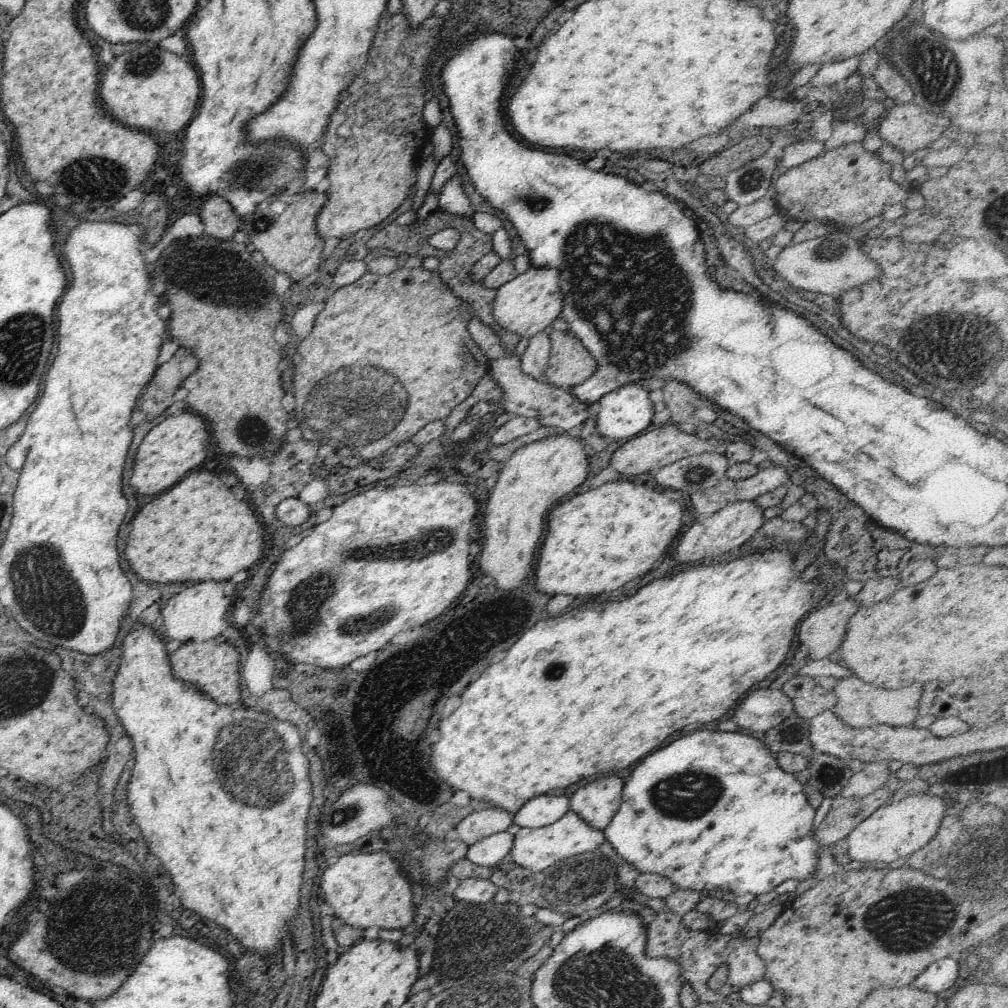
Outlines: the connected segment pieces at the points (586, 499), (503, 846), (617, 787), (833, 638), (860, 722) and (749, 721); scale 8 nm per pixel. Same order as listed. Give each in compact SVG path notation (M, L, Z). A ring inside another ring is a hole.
M608 482L600 488L572 496L550 512L548 532L536 562L536 588L544 594L598 596L638 580L666 552L670 542L679 538L684 528L682 517L685 510L686 506L664 496L660 489L632 482Z
M508 831L492 834L470 845L466 852L466 860L478 866L495 867L505 860L504 857L510 854L514 846L514 834Z
M604 776L578 788L570 798L570 811L576 812L590 828L604 830L622 806L622 780Z
M835 598L828 606L818 604L798 626L802 650L812 658L834 658L834 652L844 638L846 622L856 608L858 604L852 598L844 602Z
M854 676L842 677L841 679L832 689L832 692L836 694L836 706L831 710L846 726L852 726L852 728L880 725L913 726L919 715L919 701L923 692L920 683L892 690L876 688L876 686Z
M780 689L749 691L746 698L734 708L734 722L742 730L766 732L783 723L794 714L790 698Z

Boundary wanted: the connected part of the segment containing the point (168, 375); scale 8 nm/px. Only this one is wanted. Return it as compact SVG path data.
M182 350L160 365L142 396L142 412L148 420L160 416L173 403L172 397L182 382L192 376L200 360L191 351Z

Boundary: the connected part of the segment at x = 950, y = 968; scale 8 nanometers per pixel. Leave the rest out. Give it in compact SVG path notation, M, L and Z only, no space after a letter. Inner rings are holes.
M945 958L930 964L916 977L911 986L938 994L948 990L956 978L958 978L958 962L952 958Z

